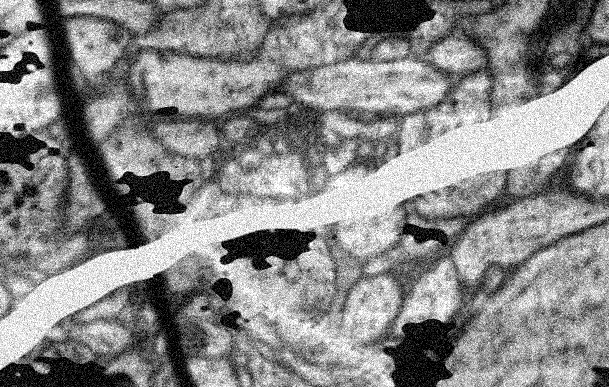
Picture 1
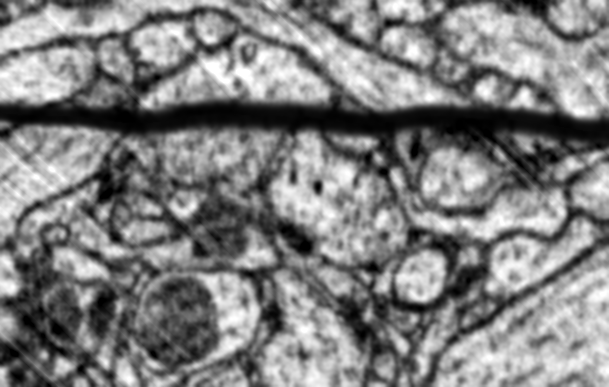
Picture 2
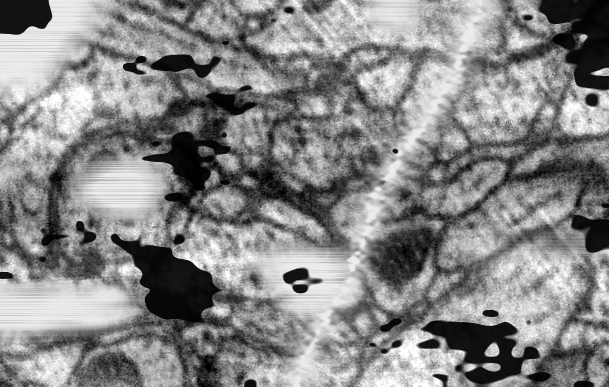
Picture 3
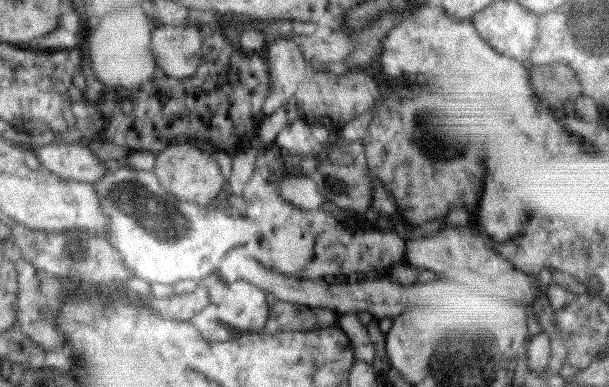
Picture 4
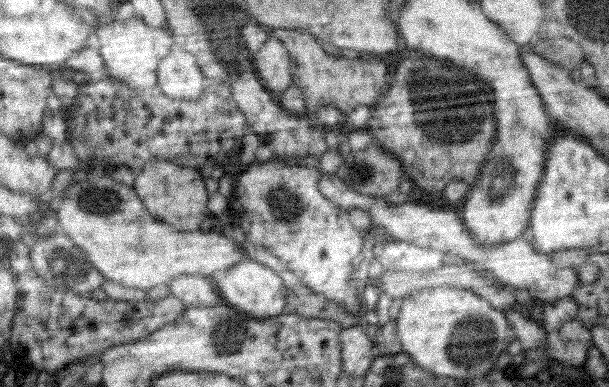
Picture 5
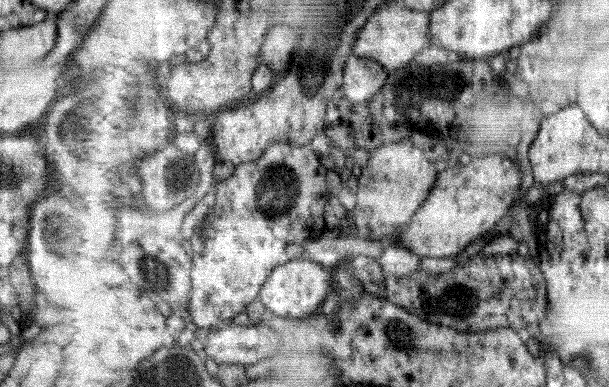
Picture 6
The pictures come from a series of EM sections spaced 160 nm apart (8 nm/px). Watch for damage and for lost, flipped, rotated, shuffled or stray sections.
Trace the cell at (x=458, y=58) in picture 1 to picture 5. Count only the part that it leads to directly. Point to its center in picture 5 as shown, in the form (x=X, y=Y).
(x=179, y=76)

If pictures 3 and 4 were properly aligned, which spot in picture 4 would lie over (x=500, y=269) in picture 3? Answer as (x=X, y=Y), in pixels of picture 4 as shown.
(x=79, y=262)

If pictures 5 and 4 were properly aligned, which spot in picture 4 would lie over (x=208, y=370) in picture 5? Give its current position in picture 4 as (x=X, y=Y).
(x=202, y=386)

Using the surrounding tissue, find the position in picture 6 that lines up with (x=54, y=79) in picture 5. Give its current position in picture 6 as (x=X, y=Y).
(x=496, y=64)

